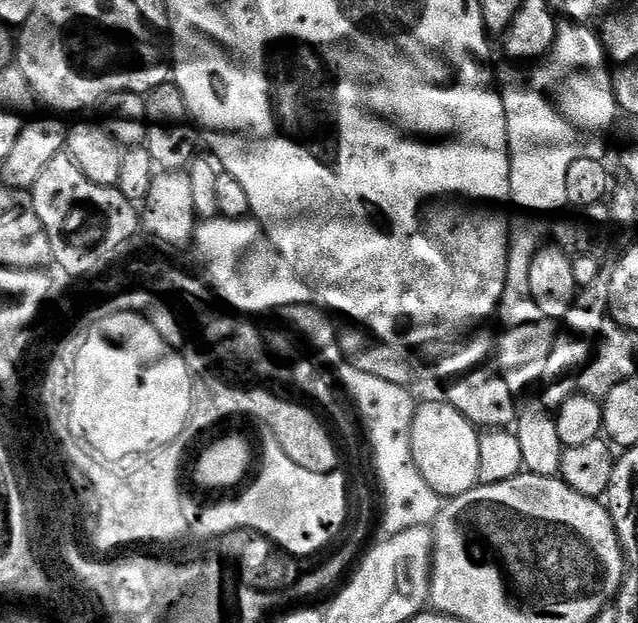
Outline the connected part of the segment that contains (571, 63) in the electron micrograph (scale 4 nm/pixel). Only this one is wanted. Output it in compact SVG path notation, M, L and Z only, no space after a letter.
M583 22L560 23L553 46L532 67L536 68L528 76L522 76L519 72L507 72L503 76L503 88L501 84L507 123L507 154L511 157L510 203L515 204L519 217L516 220L514 217L509 228L505 290L501 294L497 309L497 320L507 327L503 336L501 332L497 340L497 372L514 394L521 394L530 384L538 385L542 381L557 333L556 325L541 311L541 306L533 302L533 294L529 290L529 266L533 266L533 258L544 247L543 235L546 232L548 235L549 232L547 216L554 217L560 210L568 207L565 178L569 175L569 166L573 166L573 162L581 158L603 160L606 157L607 131L615 124L617 101L615 84L611 81L612 69L609 67L607 53L603 51L600 33L591 28L594 27Z

